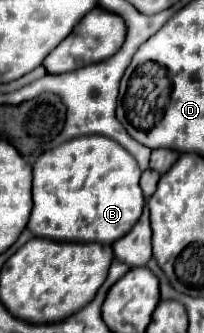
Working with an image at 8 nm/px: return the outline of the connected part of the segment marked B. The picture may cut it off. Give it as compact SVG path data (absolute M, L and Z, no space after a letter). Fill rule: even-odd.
M89 135L71 139L47 153L43 153L33 165L33 211L27 223L27 229L33 237L43 237L51 241L69 241L69 243L107 243L111 245L137 223L137 217L143 211L145 199L139 187L141 169L133 161L131 153L125 153L121 145L109 141L109 137Z

